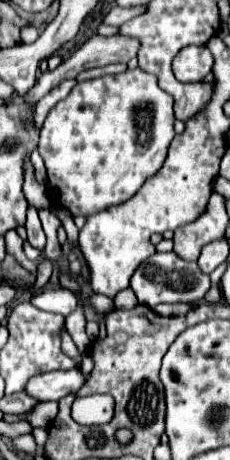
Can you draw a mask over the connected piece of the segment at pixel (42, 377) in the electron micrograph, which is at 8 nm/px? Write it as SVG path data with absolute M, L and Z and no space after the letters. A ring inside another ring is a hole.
M81 368L71 370L59 370L59 372L47 372L39 374L29 380L27 394L35 396L37 400L61 400L67 394L79 392L79 388L87 382L87 374L81 372Z

